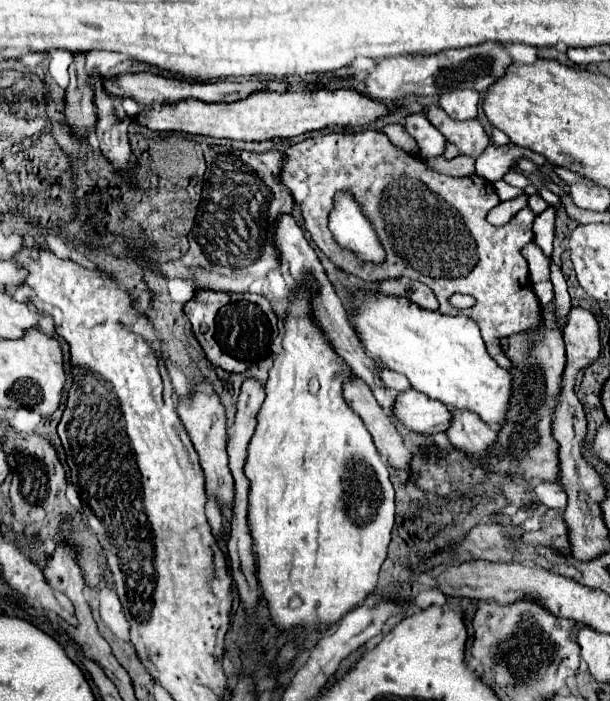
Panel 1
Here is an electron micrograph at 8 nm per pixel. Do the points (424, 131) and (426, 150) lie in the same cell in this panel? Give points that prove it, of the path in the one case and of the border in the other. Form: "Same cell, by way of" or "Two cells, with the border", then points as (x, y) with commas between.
Same cell, by way of (434, 139)

